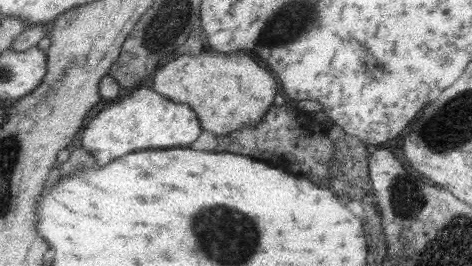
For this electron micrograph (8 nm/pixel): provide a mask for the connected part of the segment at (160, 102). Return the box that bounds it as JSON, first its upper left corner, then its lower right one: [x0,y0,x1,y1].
[80,86,201,167]

